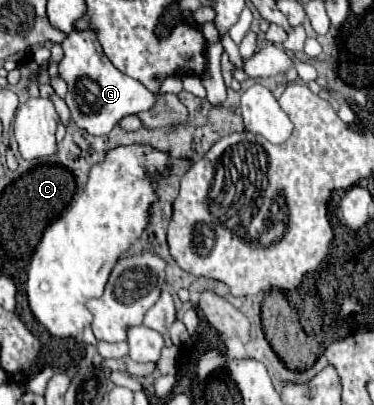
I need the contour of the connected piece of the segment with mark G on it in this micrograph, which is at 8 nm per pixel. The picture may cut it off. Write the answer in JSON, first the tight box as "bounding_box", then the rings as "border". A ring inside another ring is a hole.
{"bounding_box":[59,30,157,136],"border":[[[95,30],[71,32],[61,44],[65,56],[59,62],[59,76],[69,86],[65,102],[71,110],[73,122],[93,136],[103,136],[103,134],[109,134],[123,116],[141,114],[141,112],[149,110],[157,96],[151,94],[141,82],[119,72],[109,62],[109,58],[105,56],[105,52],[97,40],[99,38],[97,38]]]}

